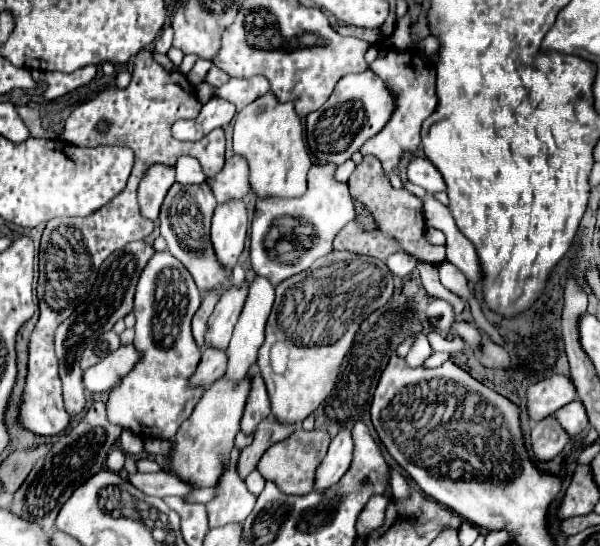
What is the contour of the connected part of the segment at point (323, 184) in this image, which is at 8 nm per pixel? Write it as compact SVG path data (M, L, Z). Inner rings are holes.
M332 163L312 165L308 171L308 189L302 197L258 199L256 201L256 211L254 211L252 229L250 229L250 237L252 237L250 239L250 261L252 261L252 269L256 271L256 275L266 277L272 285L278 285L284 279L300 271L306 271L316 259L332 253L332 241L338 235L338 229L344 229L356 215L350 193L348 193L348 185L336 181L334 173L336 173L336 165Z

